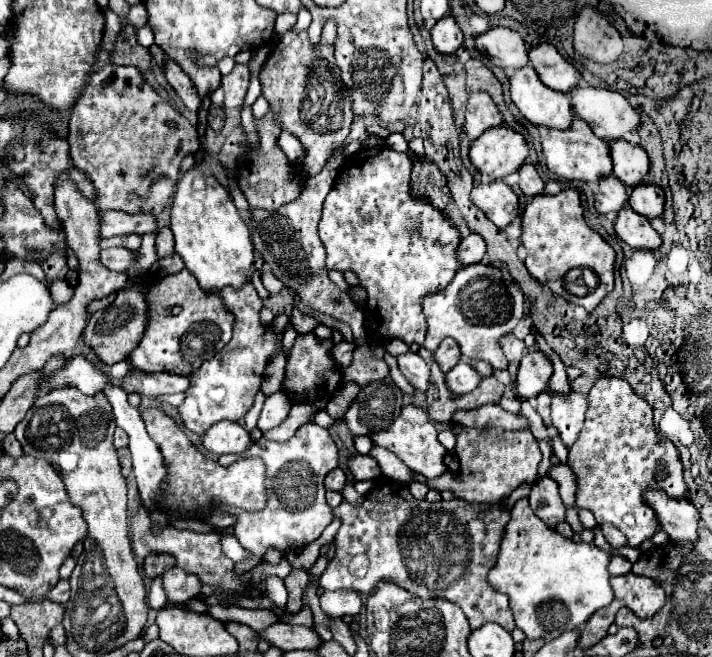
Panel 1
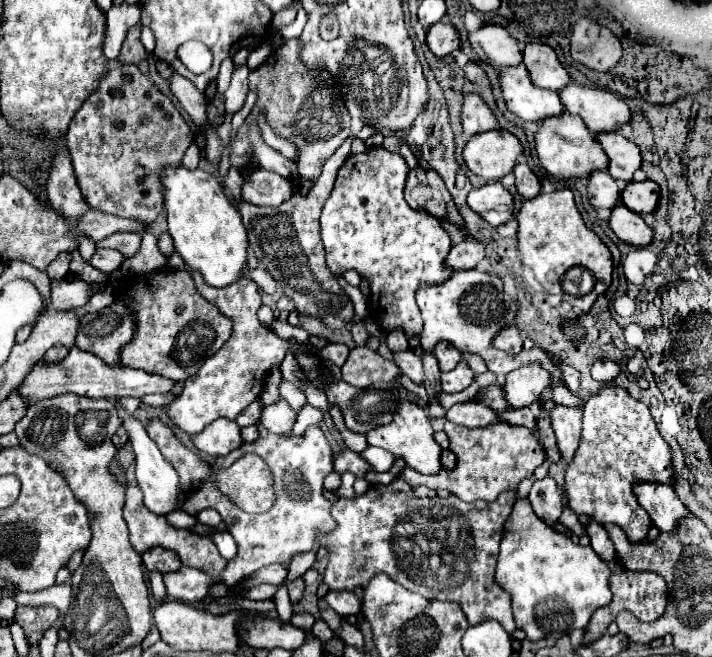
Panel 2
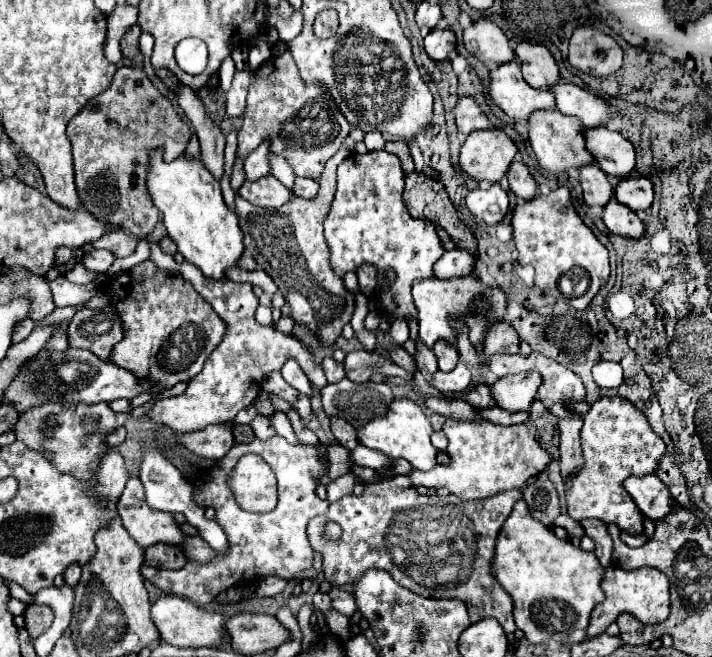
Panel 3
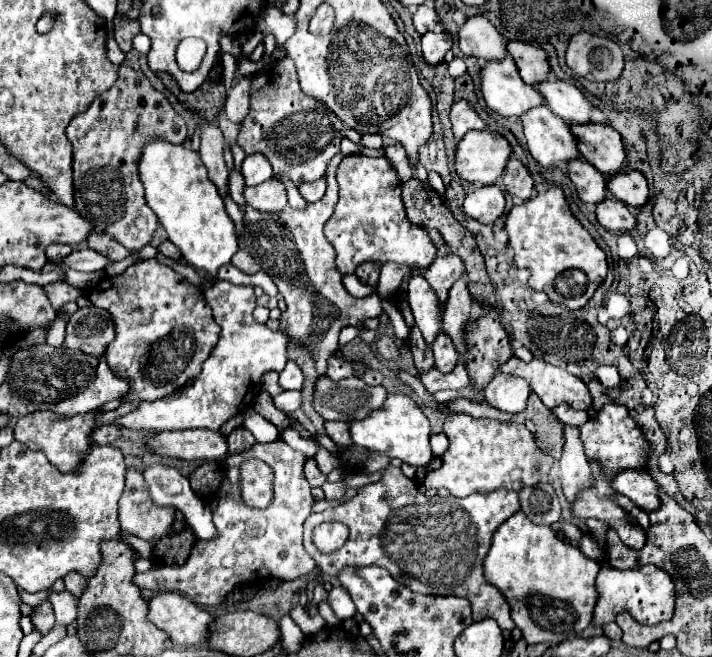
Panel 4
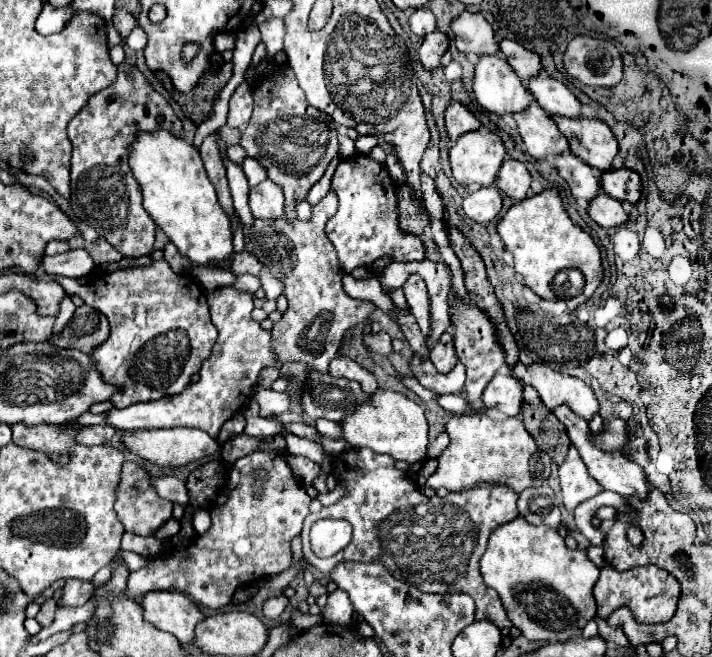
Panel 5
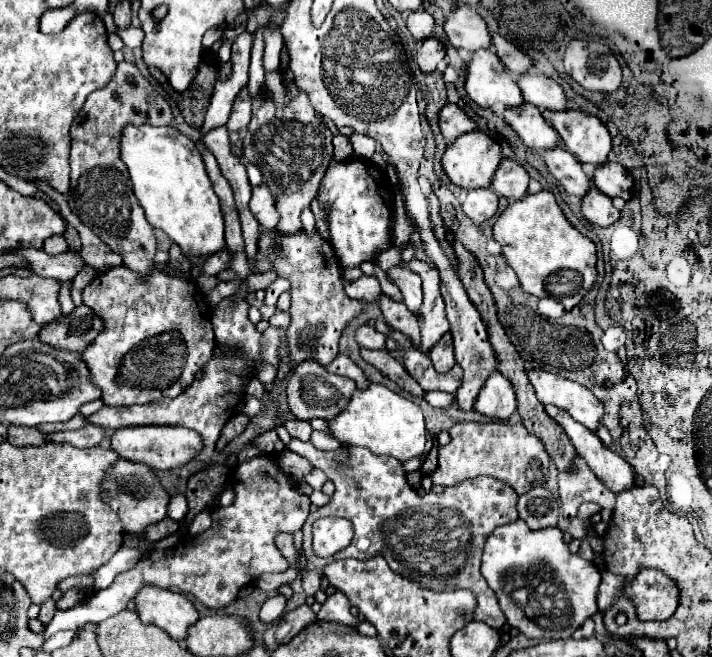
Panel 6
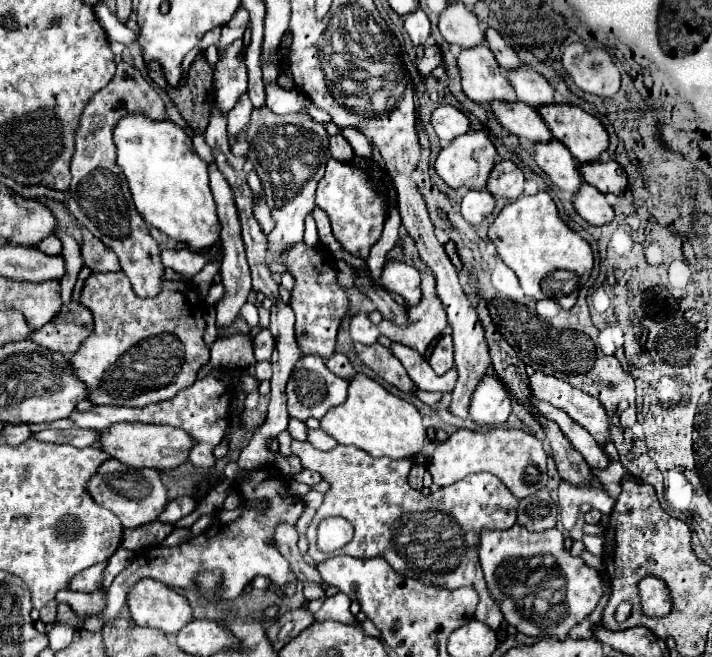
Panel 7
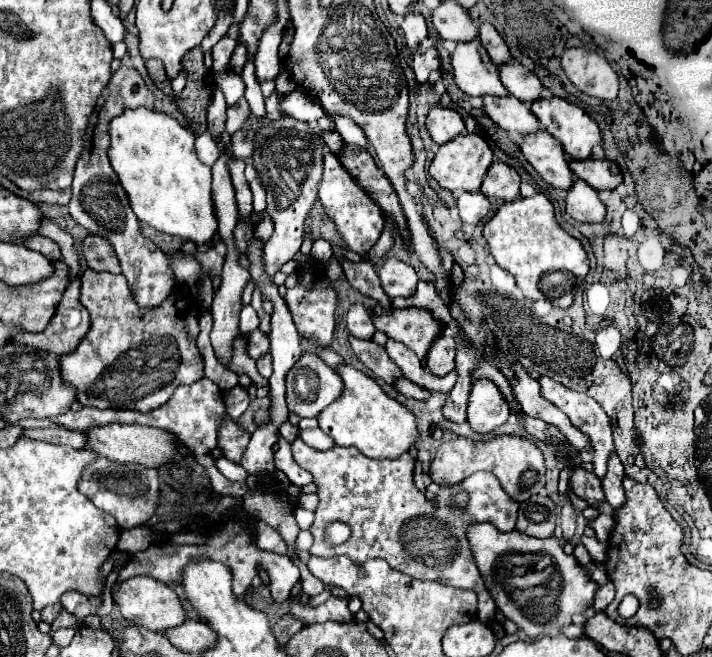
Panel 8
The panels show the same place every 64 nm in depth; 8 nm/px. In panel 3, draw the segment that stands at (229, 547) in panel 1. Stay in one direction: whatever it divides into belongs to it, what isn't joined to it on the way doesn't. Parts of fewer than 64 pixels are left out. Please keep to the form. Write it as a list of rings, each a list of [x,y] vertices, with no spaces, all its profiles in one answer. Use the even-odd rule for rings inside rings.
[[[146,448],[144,450],[144,460],[142,460],[142,466],[140,466],[140,480],[144,484],[144,490],[146,490],[146,502],[150,508],[156,508],[156,510],[164,510],[164,512],[182,512],[186,516],[186,522],[192,524],[196,530],[198,530],[198,536],[208,542],[216,552],[224,552],[224,548],[228,548],[228,540],[226,540],[226,534],[224,530],[210,518],[206,518],[204,514],[204,506],[198,506],[194,500],[192,500],[192,484],[190,480],[184,478],[184,474],[170,462],[166,460],[160,452],[152,450],[152,448]]]

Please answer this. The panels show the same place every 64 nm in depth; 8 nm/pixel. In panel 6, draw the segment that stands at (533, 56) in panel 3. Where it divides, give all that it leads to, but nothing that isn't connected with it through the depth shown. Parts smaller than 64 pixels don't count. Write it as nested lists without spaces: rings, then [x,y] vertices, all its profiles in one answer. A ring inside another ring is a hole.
[[[492,34],[492,46],[496,50],[496,56],[500,62],[514,74],[520,76],[532,68],[532,60],[528,60],[526,54],[522,54],[514,44],[506,42],[500,34]]]

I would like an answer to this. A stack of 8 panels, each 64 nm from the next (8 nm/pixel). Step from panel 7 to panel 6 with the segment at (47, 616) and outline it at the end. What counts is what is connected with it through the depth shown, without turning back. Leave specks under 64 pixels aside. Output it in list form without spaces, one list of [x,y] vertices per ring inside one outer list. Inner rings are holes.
[[[48,600],[48,602],[44,602],[44,604],[42,604],[38,620],[40,620],[40,622],[46,626],[46,624],[50,624],[50,620],[52,620],[54,612],[56,612],[56,602],[54,602],[54,600]]]

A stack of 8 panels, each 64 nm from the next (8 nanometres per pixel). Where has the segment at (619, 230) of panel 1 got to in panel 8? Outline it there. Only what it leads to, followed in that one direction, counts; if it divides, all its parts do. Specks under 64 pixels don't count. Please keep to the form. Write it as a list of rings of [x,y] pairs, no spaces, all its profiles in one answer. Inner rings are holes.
[[[574,178],[566,192],[566,214],[578,222],[602,222],[606,208],[594,188],[590,188],[584,180]]]

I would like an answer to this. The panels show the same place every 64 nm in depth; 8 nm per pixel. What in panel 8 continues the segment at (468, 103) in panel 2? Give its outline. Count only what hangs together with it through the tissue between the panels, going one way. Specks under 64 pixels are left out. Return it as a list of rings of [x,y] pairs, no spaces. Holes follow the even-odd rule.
[[[434,106],[428,112],[426,128],[430,132],[432,142],[436,142],[436,144],[444,144],[466,132],[466,126],[464,126],[464,120],[460,118],[460,114],[454,110],[448,110],[448,108],[440,108],[440,106]]]

